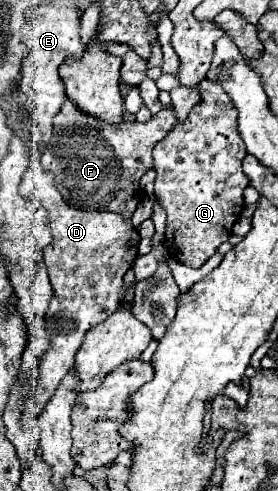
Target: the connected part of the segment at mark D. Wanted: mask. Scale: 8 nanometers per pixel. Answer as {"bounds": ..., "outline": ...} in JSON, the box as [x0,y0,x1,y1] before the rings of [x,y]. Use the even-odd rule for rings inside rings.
{"bounds":[19,158,141,402],"outline":[[[31,158],[25,174],[19,192],[25,198],[39,200],[45,206],[53,234],[53,242],[43,250],[43,258],[57,298],[51,300],[45,314],[45,330],[51,344],[43,354],[41,376],[35,388],[35,392],[45,396],[47,402],[75,362],[75,352],[79,350],[79,344],[83,344],[83,336],[119,308],[125,286],[123,276],[133,266],[141,236],[131,228],[129,220],[123,220],[123,216],[115,212],[89,212],[71,208],[57,192],[51,172],[43,168],[39,158]],[[25,174],[31,176],[25,180]]]}

